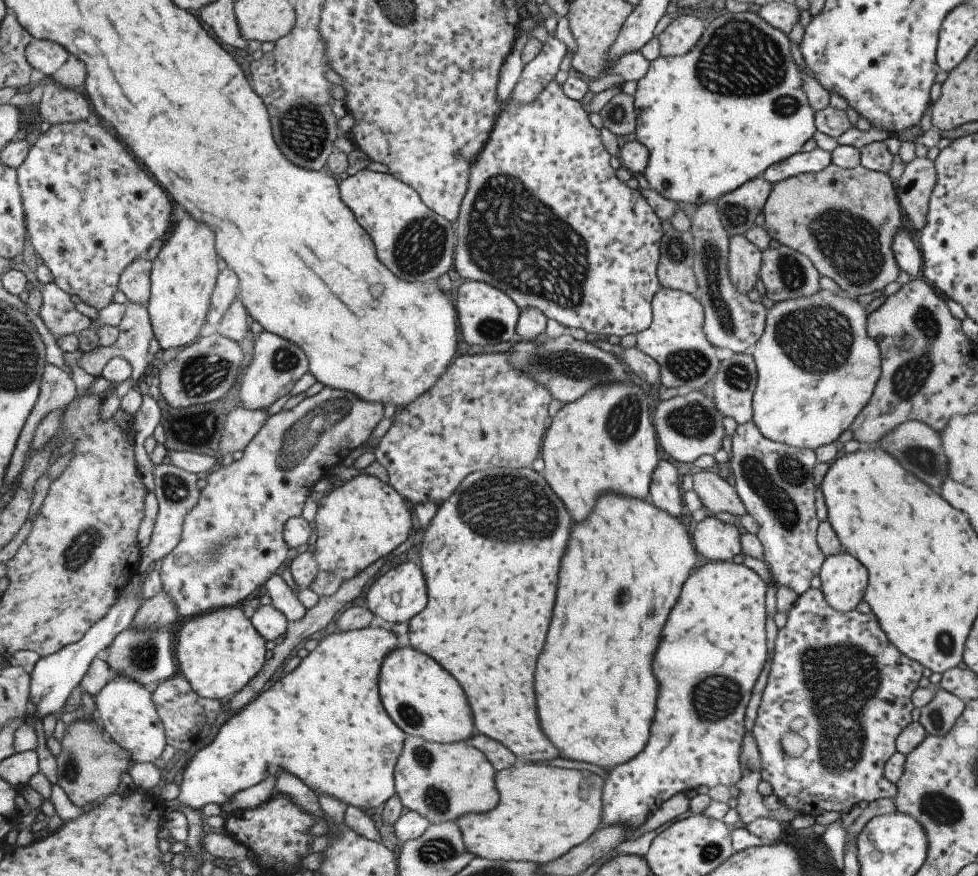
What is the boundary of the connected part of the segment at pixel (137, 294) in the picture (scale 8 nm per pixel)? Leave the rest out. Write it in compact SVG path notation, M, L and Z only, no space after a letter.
M139 256L132 264L125 266L124 272L118 279L118 290L121 291L127 302L135 302L136 304L147 305L149 301L150 282L149 282L149 270L151 263L145 256Z

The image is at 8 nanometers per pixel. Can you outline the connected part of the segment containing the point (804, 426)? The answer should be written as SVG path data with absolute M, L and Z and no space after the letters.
M839 288L838 293L829 290L817 290L811 296L803 296L791 298L791 300L781 300L775 302L773 307L766 310L764 318L764 330L757 342L753 344L749 351L753 364L755 365L755 388L752 394L752 421L755 423L757 430L766 439L789 445L799 449L811 449L825 446L826 444L837 442L837 437L847 429L853 422L853 419L860 410L867 404L870 399L873 387L879 378L880 373L880 352L876 342L869 336L869 328L867 328L867 315L863 311L863 307L859 305L856 298L850 298L845 290Z

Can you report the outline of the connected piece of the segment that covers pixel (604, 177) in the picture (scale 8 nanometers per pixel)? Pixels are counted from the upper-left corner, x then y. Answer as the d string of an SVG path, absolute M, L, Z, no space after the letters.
M551 80L531 104L517 104L511 99L505 101L493 122L489 138L485 140L485 148L481 148L481 154L477 154L477 160L473 160L471 164L470 182L467 182L467 192L461 198L461 208L457 212L457 242L453 255L453 266L457 274L461 278L483 281L502 290L520 310L537 308L545 318L555 320L566 328L581 328L592 336L604 334L606 337L621 337L645 330L652 319L651 299L661 287L655 274L659 240L663 236L661 221L653 214L653 209L649 208L637 189L628 188L625 182L615 176L614 169L609 165L609 157L599 131L589 123L582 104L565 96L555 80Z

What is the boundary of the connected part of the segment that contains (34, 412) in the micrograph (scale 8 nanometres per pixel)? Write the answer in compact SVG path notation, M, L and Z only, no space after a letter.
M46 364L41 374L41 382L39 382L37 400L33 408L31 408L27 420L25 420L21 434L17 438L15 450L13 450L11 455L11 460L9 460L7 468L5 468L2 492L7 490L7 488L11 488L13 480L22 471L23 464L25 464L25 452L29 450L29 444L31 444L31 438L33 438L37 422L45 414L49 414L51 410L58 410L67 406L73 400L75 394L76 386L73 384L70 375L57 366Z

